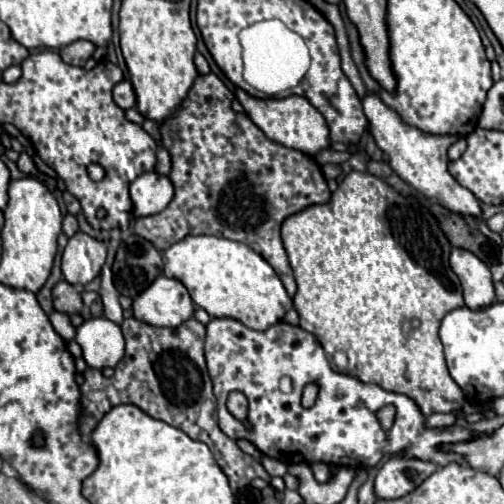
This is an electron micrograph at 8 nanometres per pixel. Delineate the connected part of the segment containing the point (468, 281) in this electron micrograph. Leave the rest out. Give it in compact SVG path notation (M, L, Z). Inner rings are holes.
M453 248L451 266L461 280L465 306L469 310L489 308L497 300L493 280L491 280L491 270L475 254L463 248Z

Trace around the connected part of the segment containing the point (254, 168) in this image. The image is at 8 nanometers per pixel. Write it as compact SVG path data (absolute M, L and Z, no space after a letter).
M213 72L199 74L181 108L173 114L173 118L161 124L161 144L171 154L169 180L175 188L175 196L163 212L155 216L137 218L135 232L141 238L153 242L153 246L157 246L159 250L165 250L169 244L179 242L189 234L221 234L223 238L245 242L273 266L287 294L293 298L297 286L279 236L281 224L291 214L301 212L313 204L327 204L331 200L331 190L315 158L307 158L307 154L301 154L299 150L291 150L271 142L249 120L247 114L239 114L231 108L233 98L233 92Z

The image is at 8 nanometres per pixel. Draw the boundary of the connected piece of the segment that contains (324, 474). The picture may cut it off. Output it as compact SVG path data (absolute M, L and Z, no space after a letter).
M315 462L315 464L311 464L311 470L313 470L313 474L319 482L329 482L331 480L331 468L327 464Z

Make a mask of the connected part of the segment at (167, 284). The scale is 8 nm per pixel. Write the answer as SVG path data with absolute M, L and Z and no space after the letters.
M157 278L145 294L133 300L133 314L137 320L151 326L179 326L195 312L187 288L175 278Z

